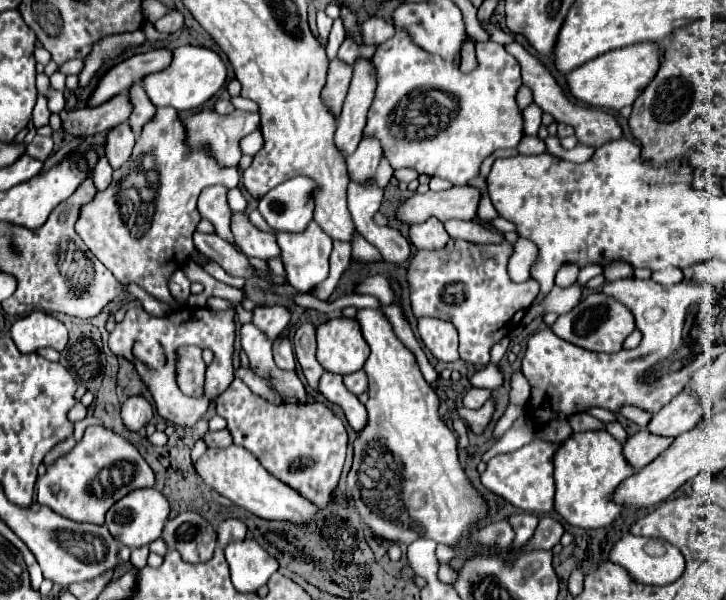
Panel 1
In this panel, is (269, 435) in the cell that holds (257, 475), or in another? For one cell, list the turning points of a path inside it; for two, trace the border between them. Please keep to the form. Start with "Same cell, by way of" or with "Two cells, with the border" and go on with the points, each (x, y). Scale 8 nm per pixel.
Two cells, with the border (233, 444), (249, 449), (276, 479), (285, 483), (288, 487), (294, 488), (294, 491), (302, 494), (302, 497), (307, 498)

